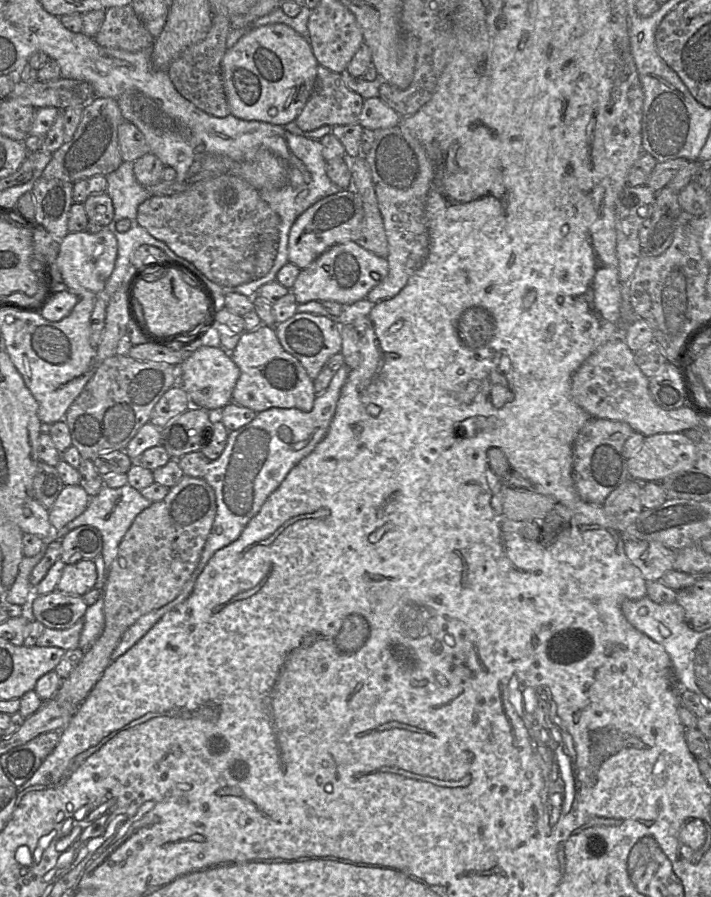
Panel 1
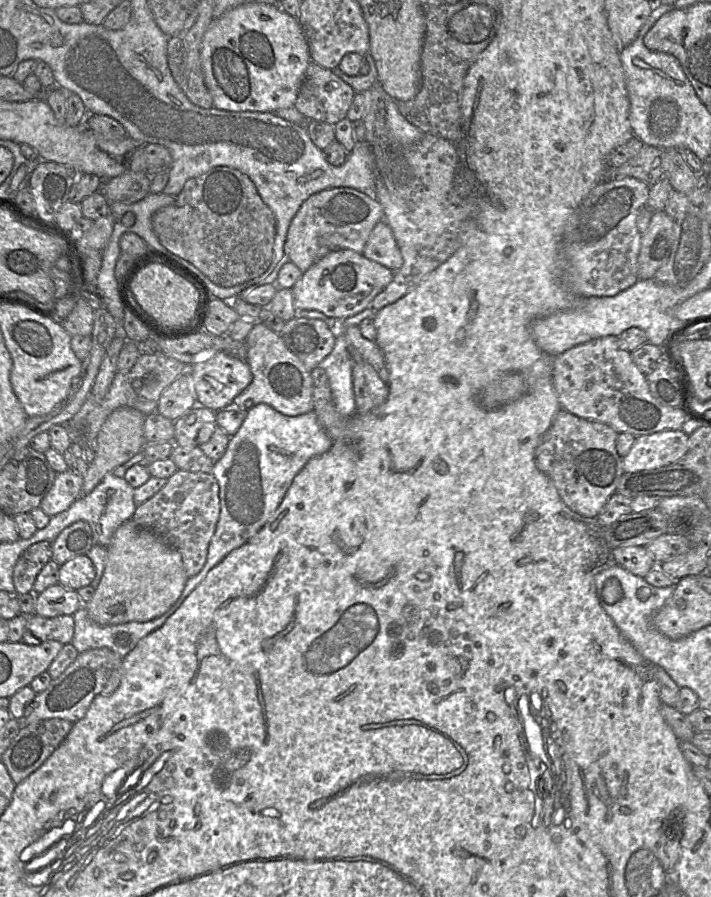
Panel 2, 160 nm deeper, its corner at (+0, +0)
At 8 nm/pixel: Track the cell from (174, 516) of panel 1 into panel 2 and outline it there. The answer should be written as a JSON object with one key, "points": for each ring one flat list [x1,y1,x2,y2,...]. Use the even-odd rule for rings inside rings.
{"points":[[177,469,155,495,136,507,131,520,175,548,181,554,185,573,190,578,198,574,206,562,219,514,219,485,215,477,210,473]]}

